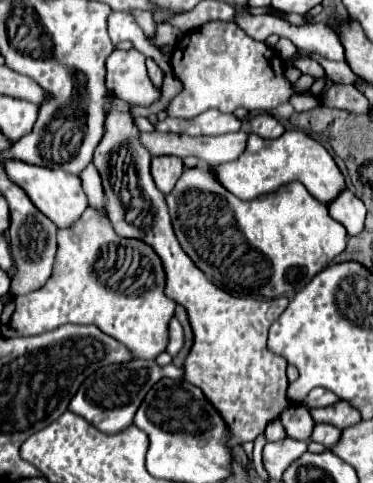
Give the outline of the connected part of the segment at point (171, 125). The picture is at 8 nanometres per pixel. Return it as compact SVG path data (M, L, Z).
M209 109L199 113L193 119L173 119L167 117L159 121L157 131L165 133L185 133L185 135L223 135L241 129L241 121L235 115L221 113L217 109Z

